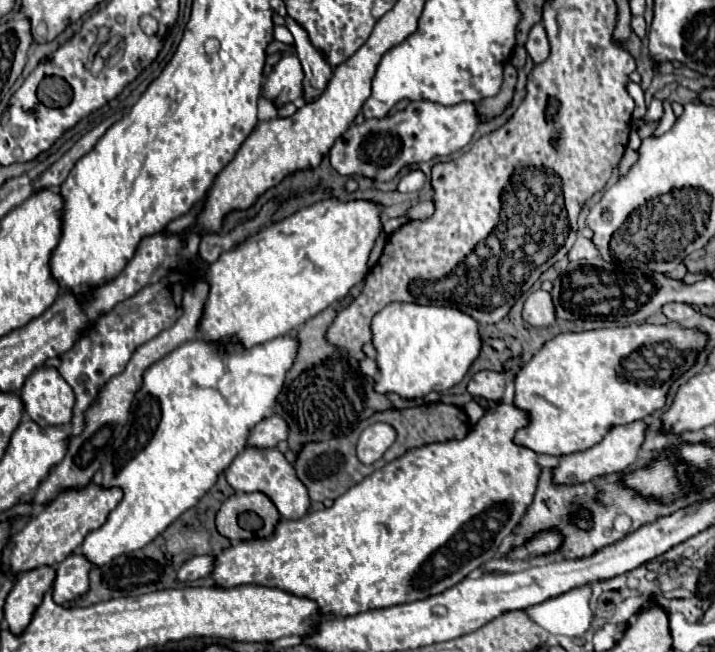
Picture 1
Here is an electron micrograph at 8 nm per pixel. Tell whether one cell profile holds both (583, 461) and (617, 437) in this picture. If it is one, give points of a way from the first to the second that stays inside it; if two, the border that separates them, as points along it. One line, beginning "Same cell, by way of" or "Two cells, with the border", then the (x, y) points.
Same cell, by way of (602, 451)

